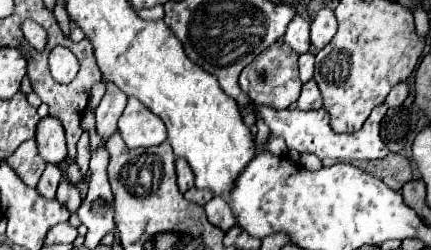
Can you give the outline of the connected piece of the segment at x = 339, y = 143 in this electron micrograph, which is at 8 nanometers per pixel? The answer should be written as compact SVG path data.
M255 104L255 116L261 118L273 136L279 136L285 140L287 148L293 148L301 154L315 154L319 160L323 158L335 158L335 160L377 160L377 158L385 158L389 154L387 146L383 144L383 140L379 138L379 122L383 118L383 114L387 112L385 104L373 108L373 112L369 114L369 118L365 120L363 128L359 132L353 134L335 134L329 126L329 114L319 108L319 110L309 110L303 112L299 108L295 110L273 110L271 106L259 106Z

